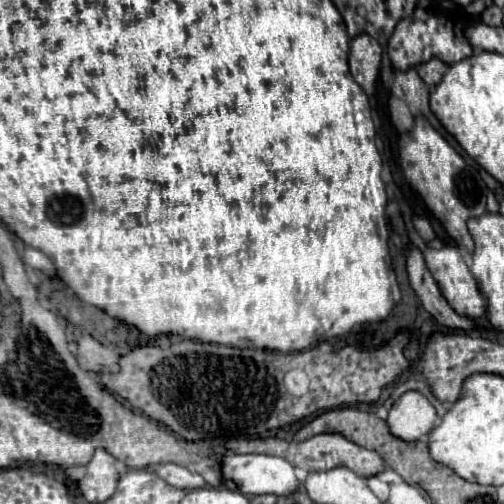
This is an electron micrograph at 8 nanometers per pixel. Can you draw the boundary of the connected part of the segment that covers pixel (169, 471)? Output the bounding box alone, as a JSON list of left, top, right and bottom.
[155,464,207,490]

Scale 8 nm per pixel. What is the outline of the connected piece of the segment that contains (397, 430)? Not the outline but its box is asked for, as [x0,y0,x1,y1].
[387,390,437,442]

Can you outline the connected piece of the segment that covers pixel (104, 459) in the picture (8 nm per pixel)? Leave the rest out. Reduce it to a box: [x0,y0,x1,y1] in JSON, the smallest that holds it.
[79,448,119,502]

